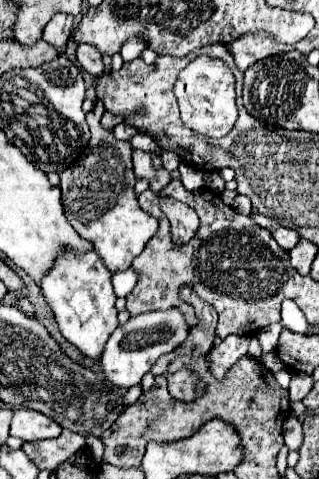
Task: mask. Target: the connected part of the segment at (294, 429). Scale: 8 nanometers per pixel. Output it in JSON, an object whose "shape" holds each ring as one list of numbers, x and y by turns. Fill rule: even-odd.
{"shape":[[289,415,283,426,284,442,289,450,298,451,303,444,302,422,297,417]]}

